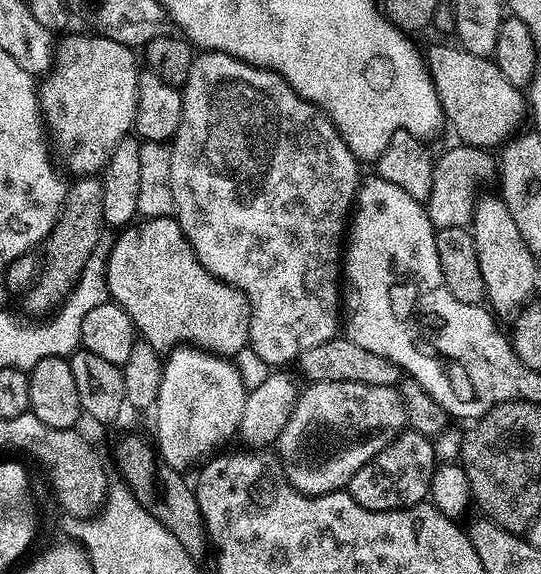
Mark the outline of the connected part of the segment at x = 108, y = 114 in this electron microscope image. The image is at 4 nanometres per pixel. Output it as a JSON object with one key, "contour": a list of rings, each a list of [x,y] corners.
{"contour":[[[64,35],[58,41],[57,59],[51,71],[42,77],[37,91],[46,131],[53,141],[58,159],[60,161],[63,159],[67,163],[66,171],[75,172],[76,177],[95,176],[102,173],[113,150],[117,150],[117,142],[121,142],[135,127],[141,64],[135,61],[136,49],[125,46],[121,42],[113,42],[108,36],[71,35]]]}

